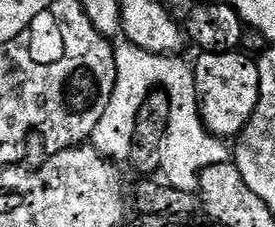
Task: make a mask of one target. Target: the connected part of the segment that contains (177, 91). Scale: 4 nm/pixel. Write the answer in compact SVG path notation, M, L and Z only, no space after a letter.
M126 42L120 43L115 50L115 65L117 78L112 102L105 106L105 114L101 114L101 122L97 122L97 130L93 130L89 141L90 147L96 148L108 161L120 162L133 156L135 152L135 127L137 118L131 114L134 109L139 109L139 100L145 96L147 88L153 84L165 84L171 92L173 100L173 130L199 130L199 100L196 98L196 80L194 73L184 69L184 62L177 56L154 55L143 51L139 47Z

